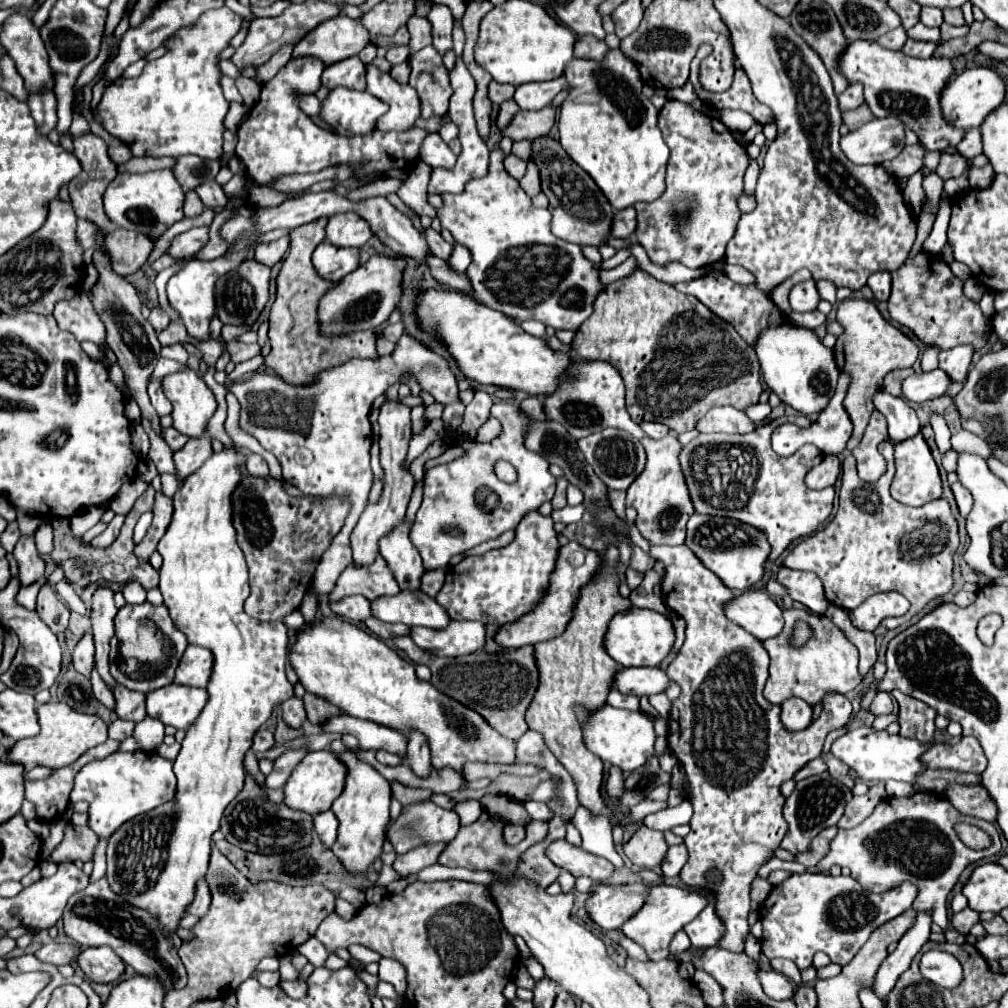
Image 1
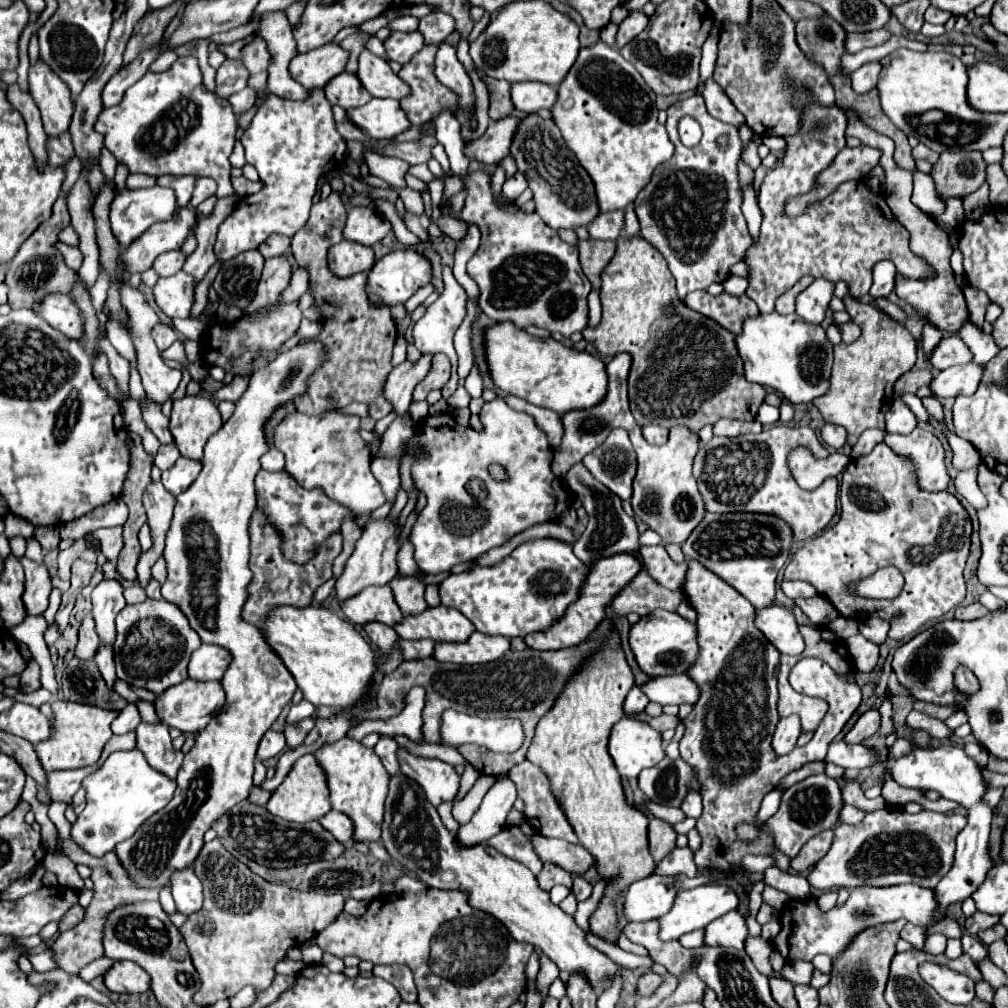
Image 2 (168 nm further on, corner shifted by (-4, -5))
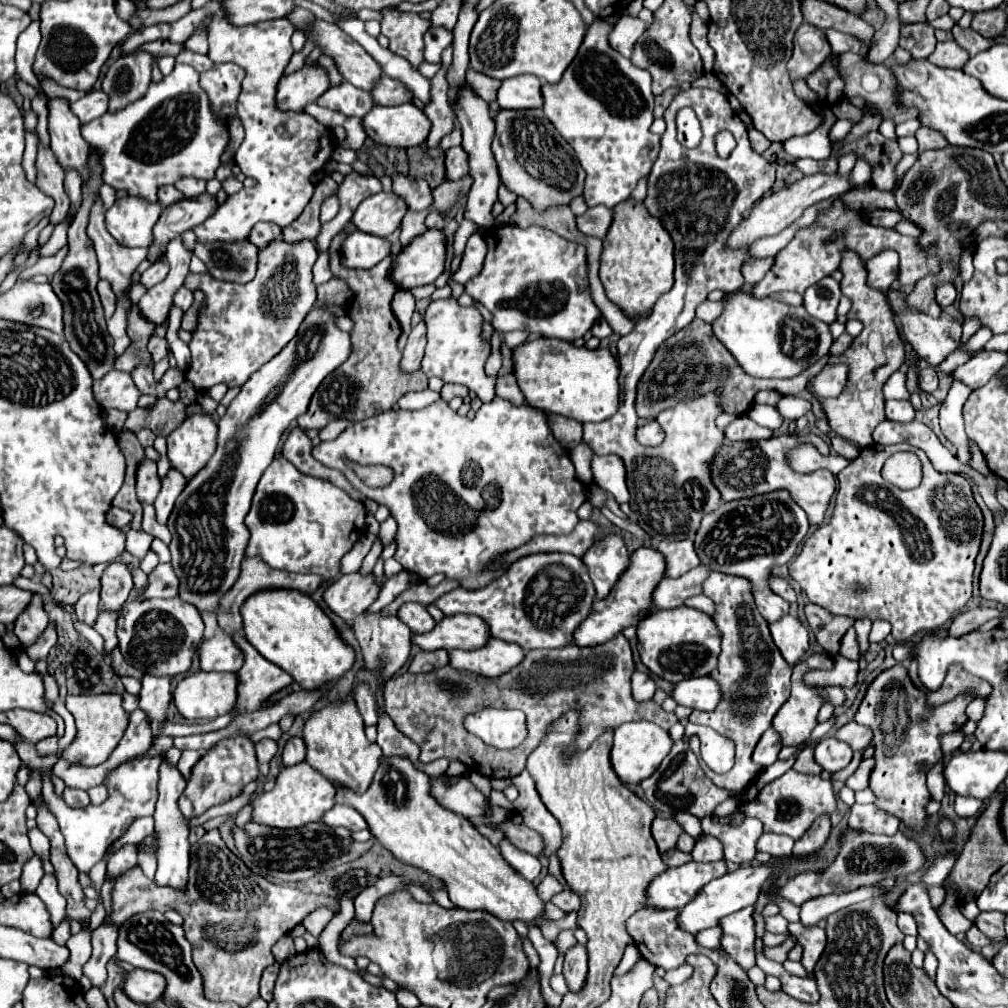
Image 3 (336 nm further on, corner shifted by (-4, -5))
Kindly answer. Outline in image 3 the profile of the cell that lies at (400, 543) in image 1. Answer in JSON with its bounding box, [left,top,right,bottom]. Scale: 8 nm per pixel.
[397,603,435,633]

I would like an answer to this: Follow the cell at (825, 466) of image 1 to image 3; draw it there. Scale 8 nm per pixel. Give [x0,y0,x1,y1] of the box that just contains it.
[787,443,851,475]

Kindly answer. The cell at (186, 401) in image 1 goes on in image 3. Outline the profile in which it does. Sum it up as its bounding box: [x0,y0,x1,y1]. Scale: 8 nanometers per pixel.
[167,413,217,479]

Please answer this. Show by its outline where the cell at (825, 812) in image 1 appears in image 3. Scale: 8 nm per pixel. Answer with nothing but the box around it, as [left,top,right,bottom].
[741,769,837,841]

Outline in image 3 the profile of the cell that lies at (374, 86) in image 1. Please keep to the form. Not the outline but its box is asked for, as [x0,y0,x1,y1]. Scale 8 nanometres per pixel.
[305,19,383,91]

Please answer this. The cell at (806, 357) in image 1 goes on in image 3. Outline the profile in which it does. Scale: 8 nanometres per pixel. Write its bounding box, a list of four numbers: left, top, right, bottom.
[713,289,833,379]

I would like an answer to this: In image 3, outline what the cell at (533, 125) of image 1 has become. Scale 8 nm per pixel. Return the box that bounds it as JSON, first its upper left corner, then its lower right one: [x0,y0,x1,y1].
[445,145,469,181]

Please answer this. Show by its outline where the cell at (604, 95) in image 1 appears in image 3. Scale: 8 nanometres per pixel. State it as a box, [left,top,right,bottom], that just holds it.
[543,19,661,207]

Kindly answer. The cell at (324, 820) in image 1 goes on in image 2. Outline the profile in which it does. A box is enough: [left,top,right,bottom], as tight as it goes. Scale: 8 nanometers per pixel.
[319,809,353,843]

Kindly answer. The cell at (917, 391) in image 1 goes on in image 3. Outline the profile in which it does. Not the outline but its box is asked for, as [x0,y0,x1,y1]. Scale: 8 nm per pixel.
[951,351,1007,389]

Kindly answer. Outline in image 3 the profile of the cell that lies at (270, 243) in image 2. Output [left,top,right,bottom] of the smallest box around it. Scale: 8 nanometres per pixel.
[249,223,283,249]

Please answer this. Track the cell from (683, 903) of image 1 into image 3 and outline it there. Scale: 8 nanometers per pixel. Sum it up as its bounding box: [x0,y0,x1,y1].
[677,865,779,933]

